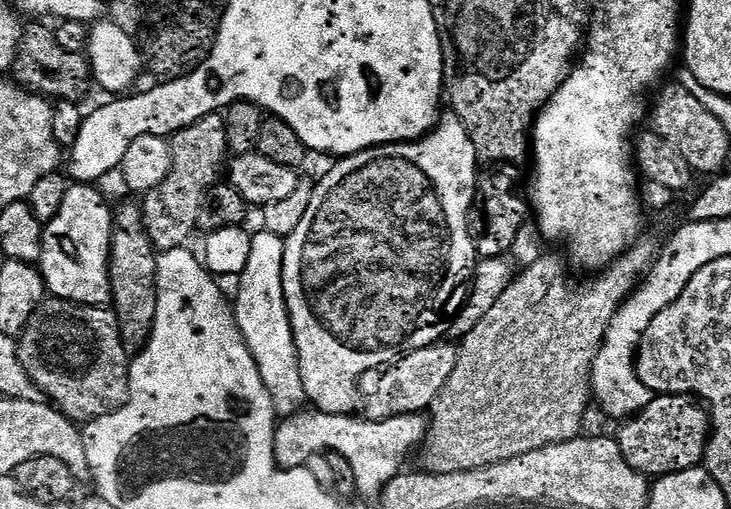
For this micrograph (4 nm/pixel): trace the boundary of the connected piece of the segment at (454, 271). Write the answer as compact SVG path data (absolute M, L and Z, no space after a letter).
M448 110L436 122L436 127L419 140L407 140L401 144L380 144L377 148L367 148L335 161L336 164L312 189L310 207L306 210L298 230L287 236L284 242L284 265L282 282L284 283L284 301L288 307L288 317L292 323L292 337L296 339L296 349L302 370L302 382L306 386L311 407L326 414L355 413L358 408L358 384L360 376L366 370L383 368L394 360L400 359L405 352L416 348L425 348L443 341L448 336L448 328L460 314L460 307L468 299L469 289L465 287L471 281L476 270L478 257L476 247L468 233L468 221L474 208L476 182L478 179L478 157L466 126L457 118L456 113Z

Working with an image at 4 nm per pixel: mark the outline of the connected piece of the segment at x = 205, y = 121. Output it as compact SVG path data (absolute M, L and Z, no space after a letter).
M213 114L178 130L170 137L170 143L170 172L162 183L142 196L144 229L148 231L152 247L160 252L182 248L189 243L192 232L197 231L196 223L202 198L221 179L222 169L225 167L224 156L229 155L223 115Z

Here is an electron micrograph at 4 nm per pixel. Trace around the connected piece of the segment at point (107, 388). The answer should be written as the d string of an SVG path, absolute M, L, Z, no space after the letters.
M45 299L20 333L18 347L26 374L73 422L105 416L110 410L108 392L128 391L130 357L122 346L118 318L111 307Z

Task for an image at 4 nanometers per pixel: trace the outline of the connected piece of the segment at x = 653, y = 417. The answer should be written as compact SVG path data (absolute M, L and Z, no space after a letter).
M657 395L641 412L621 424L624 425L614 432L614 438L622 450L622 458L644 476L669 476L699 468L704 463L708 439L712 435L712 418L707 407L691 396Z

